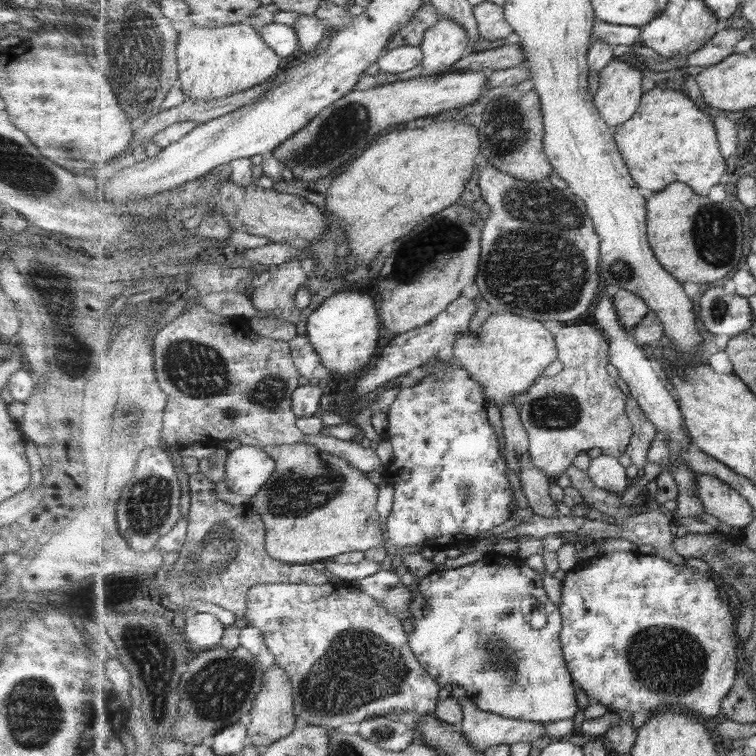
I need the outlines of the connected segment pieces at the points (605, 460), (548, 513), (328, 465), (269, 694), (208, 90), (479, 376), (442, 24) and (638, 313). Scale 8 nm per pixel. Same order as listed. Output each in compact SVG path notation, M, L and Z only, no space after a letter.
M601 454L590 460L587 468L595 486L613 493L623 492L629 488L630 478L627 467L623 466L617 457Z
M528 452L519 458L518 466L521 467L521 472L518 475L521 489L533 513L547 518L560 516L560 508L550 494L551 485L555 483L553 479L533 464Z
M288 444L265 450L276 460L277 468L261 491L250 498L249 506L264 520L266 548L275 560L323 563L339 554L366 552L380 546L385 537L377 510L380 484L371 482L367 472L313 444Z
M273 664L269 670L264 671L262 690L256 697L251 710L252 719L248 724L248 736L251 738L252 745L260 749L261 752L265 752L271 744L288 738L296 730L297 718L294 710L293 692L293 680L279 664Z
M190 19L174 21L177 30L177 70L186 98L213 100L246 91L269 82L281 69L283 57L271 48L254 24L227 24L217 27L199 27Z
M511 312L493 314L483 322L481 330L461 333L450 352L473 379L483 383L485 397L497 408L503 408L512 397L529 391L545 369L562 358L556 346L556 335L545 328L542 320L525 319Z
M440 18L440 22L425 32L421 48L425 54L422 75L433 76L447 73L449 68L468 56L471 46L469 32L456 21Z
M620 288L614 290L613 302L625 330L634 329L651 311L643 298Z

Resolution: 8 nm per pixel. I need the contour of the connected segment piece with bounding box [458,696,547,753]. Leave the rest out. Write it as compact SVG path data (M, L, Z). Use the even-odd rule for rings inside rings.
M467 696L458 700L464 709L461 734L479 753L485 753L487 748L497 744L532 744L535 740L547 736L543 723L514 720L493 712L485 712Z

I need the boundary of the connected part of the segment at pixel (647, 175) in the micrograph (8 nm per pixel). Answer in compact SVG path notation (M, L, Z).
M653 88L645 92L637 114L615 128L614 138L636 183L647 193L661 192L673 182L689 184L697 194L707 196L722 183L727 162L719 148L713 116L697 108L687 92Z

